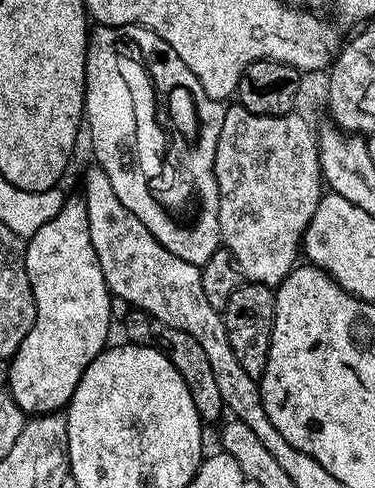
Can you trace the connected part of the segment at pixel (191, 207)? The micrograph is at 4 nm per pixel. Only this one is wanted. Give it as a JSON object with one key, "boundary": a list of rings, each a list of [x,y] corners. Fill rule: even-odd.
{"boundary":[[[130,23],[127,27],[95,26],[89,32],[86,59],[86,98],[84,123],[90,126],[90,143],[94,146],[97,166],[112,181],[112,189],[116,189],[116,197],[137,219],[148,225],[148,233],[168,249],[168,253],[176,253],[176,257],[184,257],[189,263],[204,264],[212,253],[220,250],[218,234],[218,186],[214,176],[216,161],[216,141],[220,137],[220,125],[224,125],[224,113],[227,104],[220,99],[208,97],[204,87],[196,81],[196,77],[176,57],[176,53],[159,35],[151,34],[145,27]],[[124,37],[134,39],[140,45],[138,65],[148,79],[148,87],[152,93],[152,109],[154,113],[138,113],[134,107],[132,93],[122,79],[122,73],[112,67],[114,55],[110,53],[110,41],[121,43]]]}

